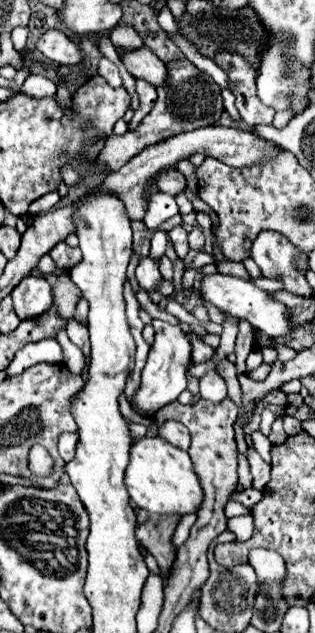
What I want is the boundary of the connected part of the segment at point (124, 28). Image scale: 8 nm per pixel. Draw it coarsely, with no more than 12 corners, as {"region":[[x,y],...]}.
{"region":[[120,25],[110,31],[116,49],[134,49],[142,45],[132,25]]}

